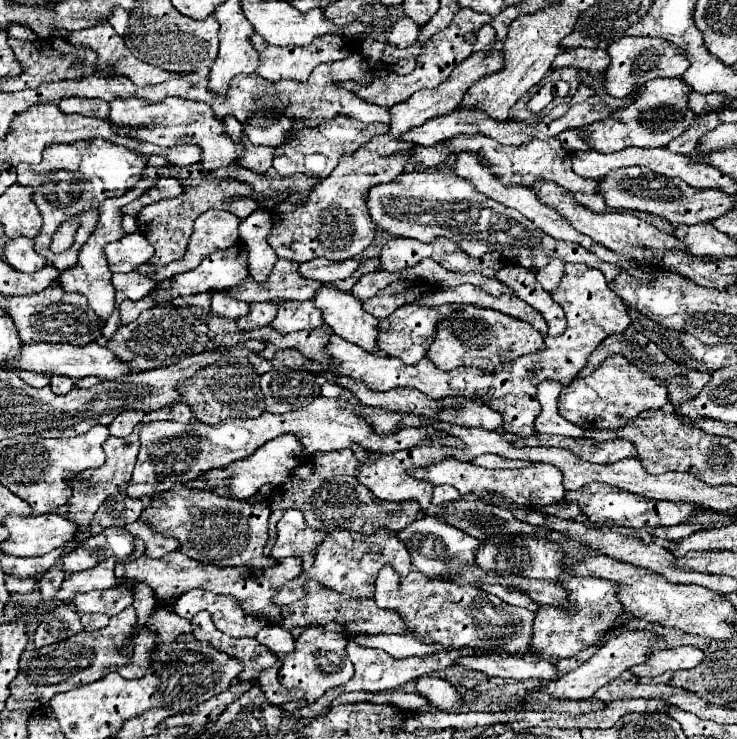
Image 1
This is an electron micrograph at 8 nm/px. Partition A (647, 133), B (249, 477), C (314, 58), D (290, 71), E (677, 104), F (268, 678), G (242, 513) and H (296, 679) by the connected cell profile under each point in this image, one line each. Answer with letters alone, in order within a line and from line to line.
A E
B
C D
F
G
H

